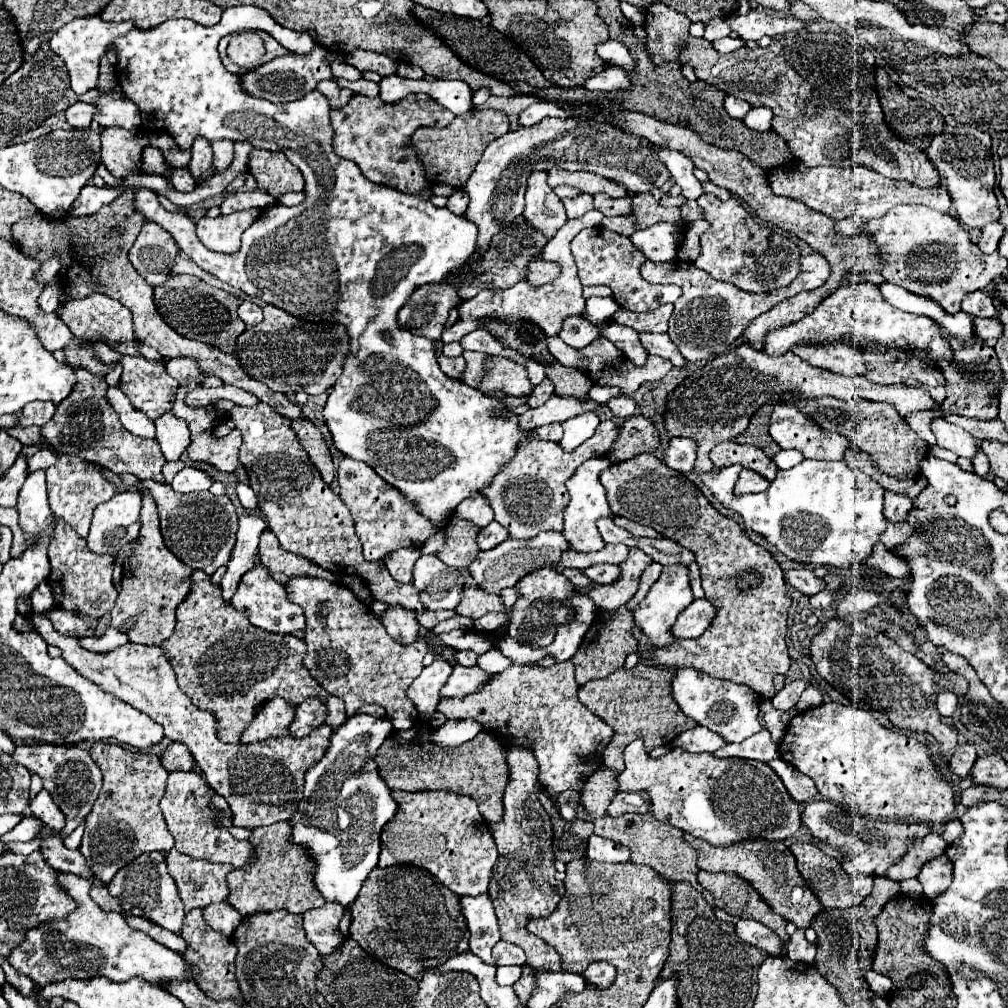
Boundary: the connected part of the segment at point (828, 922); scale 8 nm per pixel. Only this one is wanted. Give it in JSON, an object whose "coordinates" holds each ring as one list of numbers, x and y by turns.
{"coordinates":[[879,876,875,878,875,886,873,886,873,892,857,906,853,908,847,908,847,910,839,910,839,908,827,908,827,910,821,910,821,914,815,916,815,920,811,922,811,928,817,932,817,956,815,956,815,968,821,972,821,976,829,982,829,984,835,984,839,996,843,996,845,1002,851,1002,855,998,855,994,861,994,861,1004,865,1006,873,1006,871,1002,871,990,863,978,863,974,867,972,867,968,871,968,873,964,873,952,875,952,875,944,877,944,877,928,875,928,875,918,879,916,879,910,883,910,883,904,887,904,887,900,891,900,891,896,897,896,899,894,899,884,891,878,885,878,885,876]]}

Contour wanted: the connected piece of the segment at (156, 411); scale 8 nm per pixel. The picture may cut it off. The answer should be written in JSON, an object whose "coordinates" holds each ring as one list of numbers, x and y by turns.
{"coordinates":[[123,356,123,374,119,388,149,420,157,420,173,408,177,380,171,378,163,364,153,364,141,356]]}

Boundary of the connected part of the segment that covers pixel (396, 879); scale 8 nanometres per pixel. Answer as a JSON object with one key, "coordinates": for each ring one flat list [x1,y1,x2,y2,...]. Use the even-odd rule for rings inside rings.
{"coordinates":[[417,866,373,868,351,906,349,936,383,964,413,978,423,974,423,968,469,950,469,930,457,894]]}

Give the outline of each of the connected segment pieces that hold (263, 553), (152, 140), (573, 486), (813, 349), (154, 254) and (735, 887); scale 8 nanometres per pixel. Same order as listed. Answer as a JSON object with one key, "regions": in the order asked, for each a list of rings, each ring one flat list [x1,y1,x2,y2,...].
{"regions":[[[265,530,261,536,259,560,271,572,271,578,275,578,279,584,285,584,293,576,311,576,311,578,325,578,325,580,337,582,337,576,333,572,327,572,325,568,311,564,311,560,303,556,285,552,275,540,275,534,271,530]],[[103,128,101,144,103,144,103,166,115,178,125,178,129,174,141,172,139,170,141,150,145,146,159,148,169,168,185,168,191,160,191,152,175,148,175,142,171,136,167,136,167,132,159,132,159,134,153,132,147,136,139,136,133,130]],[[599,456,599,458,591,458,591,462,583,462,577,472,575,472,565,483,569,496,569,504,566,508,563,536,569,540,569,544,581,552,593,552,593,550,601,550,603,548,603,538,597,530,597,518,599,516,611,516,611,510,607,506,607,496,605,496,605,488,599,482,599,472,607,468,607,458]],[[839,342,839,344,795,344,793,354,803,358,807,364,825,368,843,376,863,376,865,366,857,348]],[[145,222,135,244,128,252,133,268,147,280,151,286,161,286,175,262,177,244,169,232,165,232,155,222]],[[703,870,697,874,697,882,713,894,717,908,731,916,753,918,765,924,783,940,783,946,789,944,789,934,785,932,787,922,765,904,765,900,757,894,755,888,751,888,749,882,735,874,713,874]]]}

